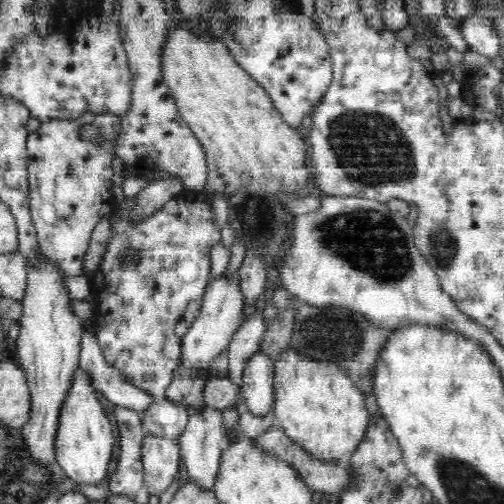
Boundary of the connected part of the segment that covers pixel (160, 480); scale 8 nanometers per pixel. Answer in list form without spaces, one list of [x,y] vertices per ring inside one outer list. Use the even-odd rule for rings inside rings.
[[[146,435],[142,453],[145,487],[152,495],[159,496],[182,468],[178,441]]]

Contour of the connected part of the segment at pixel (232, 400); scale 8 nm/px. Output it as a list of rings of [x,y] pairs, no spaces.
[[[212,377],[208,380],[204,398],[206,407],[222,412],[239,407],[245,402],[241,396],[241,388],[236,383],[232,383],[228,377]]]

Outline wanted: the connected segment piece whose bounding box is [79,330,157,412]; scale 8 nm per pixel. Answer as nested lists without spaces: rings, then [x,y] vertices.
[[[86,330],[79,357],[80,369],[91,374],[93,387],[98,388],[114,405],[144,412],[157,400],[148,392],[133,386],[120,371],[108,365],[97,339]]]

